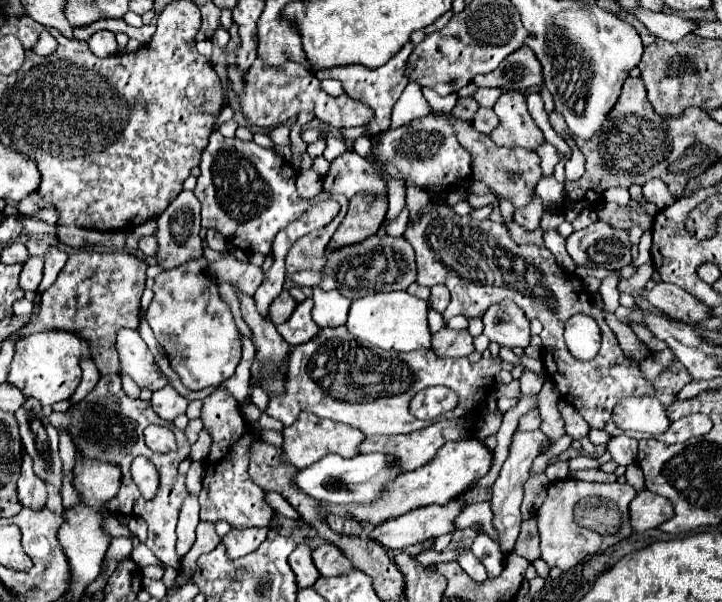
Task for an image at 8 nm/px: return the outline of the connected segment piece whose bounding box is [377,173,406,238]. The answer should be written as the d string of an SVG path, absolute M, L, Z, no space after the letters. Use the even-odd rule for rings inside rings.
M383 173L383 179L387 181L388 184L388 210L386 214L386 220L382 223L377 235L380 238L387 236L385 230L386 225L395 217L399 215L405 206L406 189L404 186L404 181L402 179L395 179L391 177L388 173Z

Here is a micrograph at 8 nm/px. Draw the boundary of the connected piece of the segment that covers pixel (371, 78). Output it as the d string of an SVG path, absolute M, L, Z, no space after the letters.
M405 43L395 57L391 57L385 65L381 65L377 69L367 69L365 65L347 65L347 67L345 65L339 65L335 69L317 69L315 73L317 73L319 79L327 79L327 77L339 79L343 83L345 93L351 99L357 99L357 101L369 105L371 111L373 111L373 119L365 125L365 129L367 129L367 135L377 135L377 133L389 129L393 105L395 105L395 101L399 99L399 95L403 93L403 89L409 83L409 79L405 75L405 63L407 63L411 51L413 51L413 45L411 43Z

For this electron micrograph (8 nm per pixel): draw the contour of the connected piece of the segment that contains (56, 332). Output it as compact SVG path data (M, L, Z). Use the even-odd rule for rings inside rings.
M49 329L43 333L33 333L15 343L15 357L9 367L7 381L23 391L23 395L39 399L43 405L53 405L75 393L81 383L81 359L91 357L89 345L77 333L67 333L61 329Z

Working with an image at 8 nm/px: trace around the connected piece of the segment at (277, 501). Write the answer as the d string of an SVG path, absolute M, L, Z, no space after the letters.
M265 493L267 495L267 503L279 513L279 515L283 515L283 517L287 517L287 519L293 519L293 521L301 521L299 519L299 513L279 495L279 493Z

